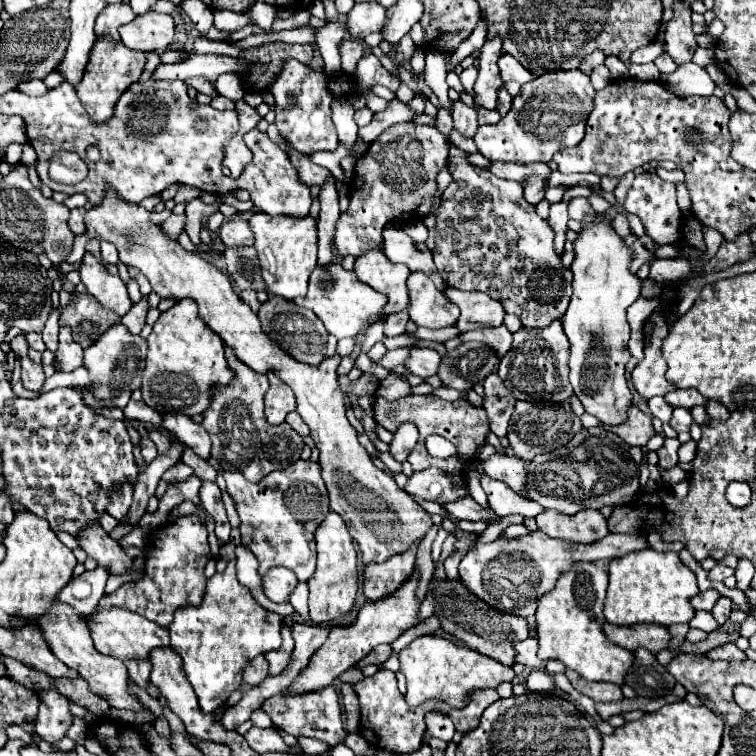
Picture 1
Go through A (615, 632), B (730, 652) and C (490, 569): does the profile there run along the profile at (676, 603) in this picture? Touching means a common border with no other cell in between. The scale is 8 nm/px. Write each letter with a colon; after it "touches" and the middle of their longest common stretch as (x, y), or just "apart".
A: touches (636, 624)
B: apart
C: touches (629, 552)

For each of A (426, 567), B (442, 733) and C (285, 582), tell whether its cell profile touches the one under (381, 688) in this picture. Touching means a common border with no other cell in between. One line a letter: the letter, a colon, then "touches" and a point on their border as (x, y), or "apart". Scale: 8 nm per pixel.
A: apart
B: touches (425, 721)
C: apart

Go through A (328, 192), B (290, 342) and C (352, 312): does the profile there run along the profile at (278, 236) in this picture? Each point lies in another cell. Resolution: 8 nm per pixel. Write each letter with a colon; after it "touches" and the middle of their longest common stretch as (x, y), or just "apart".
A: touches (317, 242)
B: touches (281, 296)
C: touches (309, 279)

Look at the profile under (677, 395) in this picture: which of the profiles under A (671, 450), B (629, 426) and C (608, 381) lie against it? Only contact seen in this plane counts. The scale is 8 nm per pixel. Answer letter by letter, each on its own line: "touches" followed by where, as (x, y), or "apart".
A: apart
B: apart
C: apart

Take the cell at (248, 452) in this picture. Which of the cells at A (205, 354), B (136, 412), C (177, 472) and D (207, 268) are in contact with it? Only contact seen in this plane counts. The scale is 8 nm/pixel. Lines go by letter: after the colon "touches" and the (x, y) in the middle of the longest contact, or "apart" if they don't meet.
A: touches (224, 384)
B: apart
C: apart
D: touches (242, 360)

